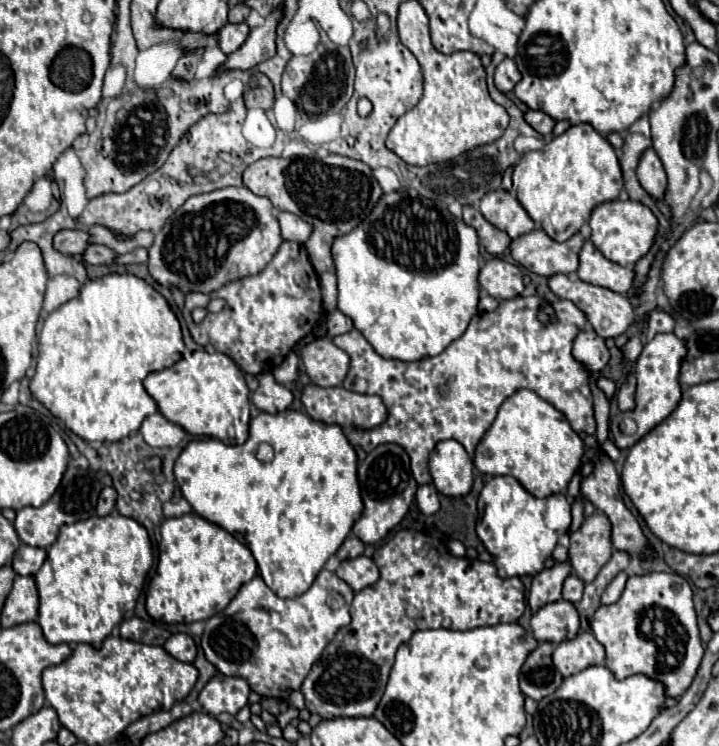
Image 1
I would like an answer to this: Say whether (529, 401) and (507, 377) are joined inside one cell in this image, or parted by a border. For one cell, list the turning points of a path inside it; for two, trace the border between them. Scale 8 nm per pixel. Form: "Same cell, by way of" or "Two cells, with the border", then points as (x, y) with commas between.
Two cells, with the border (485, 434), (494, 422), (500, 405), (518, 389), (530, 389), (530, 391), (537, 393), (544, 401), (553, 405), (558, 411), (561, 411), (575, 431)

